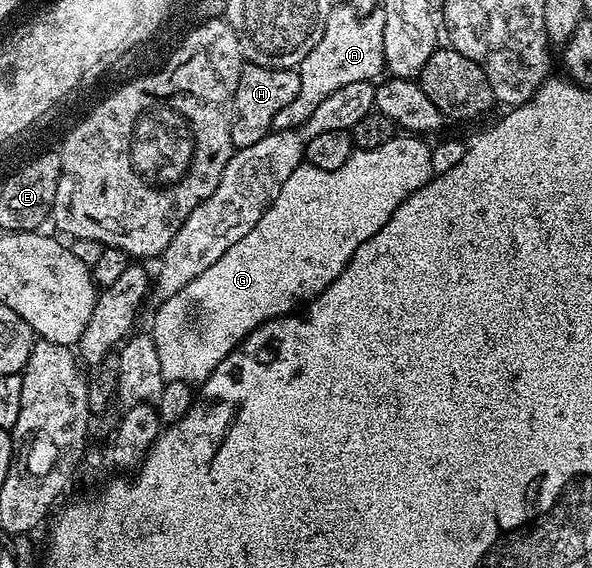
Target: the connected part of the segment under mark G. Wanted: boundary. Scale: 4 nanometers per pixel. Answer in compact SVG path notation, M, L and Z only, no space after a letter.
M395 136L391 140L387 140L387 144L381 145L380 148L354 149L347 164L343 164L343 168L324 170L308 164L295 167L291 176L287 176L287 180L283 180L283 188L279 188L275 200L265 209L263 216L259 216L259 224L255 224L255 228L251 228L251 232L247 232L247 236L243 236L243 240L231 244L231 248L227 248L227 252L223 252L223 256L219 256L219 260L215 260L215 264L211 264L211 268L207 268L207 272L199 272L199 276L195 276L195 280L191 280L191 284L187 284L187 288L175 292L175 296L171 296L166 302L160 303L156 307L157 315L153 318L151 333L155 340L155 348L159 348L159 368L163 368L165 381L190 384L206 382L211 376L211 372L215 372L218 364L252 330L259 328L272 318L283 318L294 313L302 304L307 304L312 298L322 294L337 279L339 272L343 272L343 268L347 268L347 260L351 260L351 256L355 256L355 248L359 248L359 244L363 244L363 240L371 240L371 236L375 236L375 232L379 232L379 228L383 228L383 224L387 224L387 220L391 220L395 208L399 208L399 204L403 204L403 200L407 200L407 196L411 196L411 192L423 188L423 184L427 184L433 175L431 146L421 136Z

